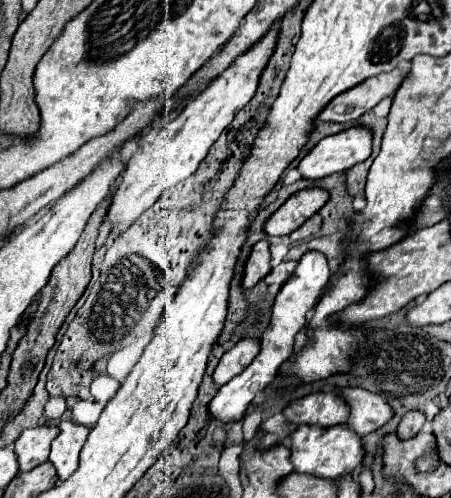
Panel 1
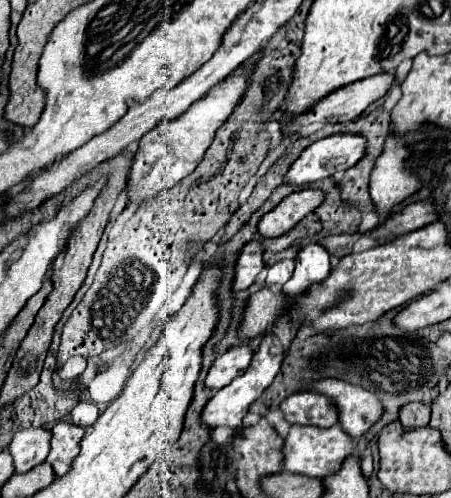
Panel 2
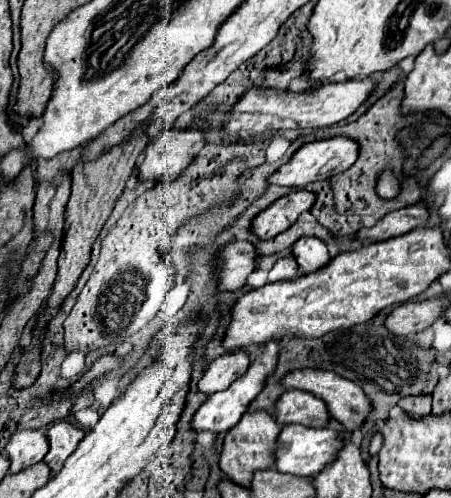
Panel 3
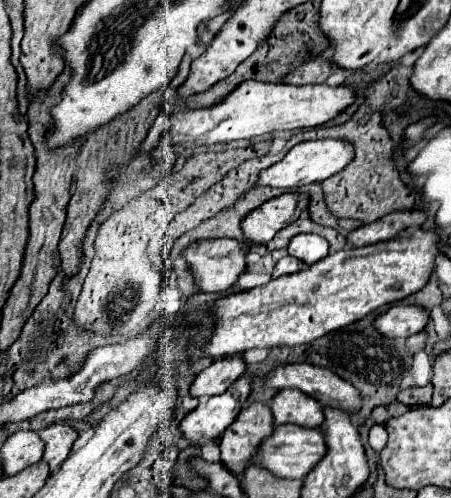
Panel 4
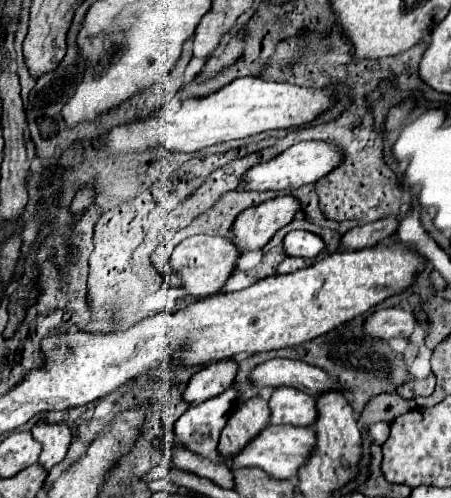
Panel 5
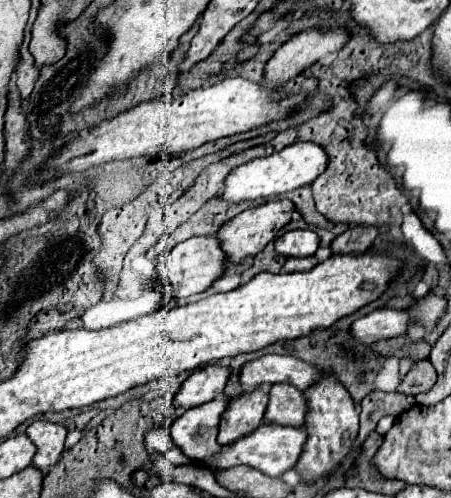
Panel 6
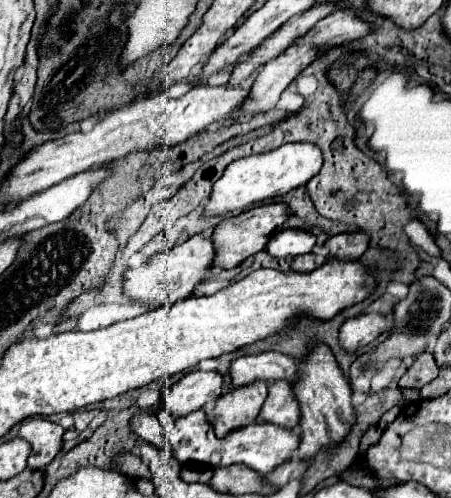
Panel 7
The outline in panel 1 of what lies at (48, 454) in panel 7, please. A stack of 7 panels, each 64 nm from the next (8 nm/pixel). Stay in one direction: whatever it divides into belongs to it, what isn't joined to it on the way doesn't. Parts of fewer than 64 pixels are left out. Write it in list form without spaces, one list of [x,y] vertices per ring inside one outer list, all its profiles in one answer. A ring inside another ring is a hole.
[[[60,422],[60,434],[52,442],[50,462],[54,464],[58,478],[66,480],[78,468],[78,454],[88,438],[88,428],[74,422]]]

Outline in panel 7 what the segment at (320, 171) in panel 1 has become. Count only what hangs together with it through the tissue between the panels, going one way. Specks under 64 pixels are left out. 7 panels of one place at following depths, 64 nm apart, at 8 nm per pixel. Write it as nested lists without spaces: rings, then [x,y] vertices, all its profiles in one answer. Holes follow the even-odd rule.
[[[296,142],[296,144],[284,144],[272,152],[266,154],[252,154],[246,158],[240,158],[232,162],[222,178],[214,184],[214,190],[210,194],[210,202],[206,206],[204,216],[220,216],[226,212],[244,210],[254,202],[268,200],[268,198],[280,198],[286,192],[308,184],[312,176],[316,176],[322,168],[322,152],[314,144],[308,142]]]

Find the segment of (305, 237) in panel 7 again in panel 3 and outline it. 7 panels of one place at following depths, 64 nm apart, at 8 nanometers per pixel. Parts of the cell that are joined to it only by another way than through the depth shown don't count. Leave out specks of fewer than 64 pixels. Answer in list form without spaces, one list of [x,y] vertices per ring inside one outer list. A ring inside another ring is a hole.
[[[306,236],[294,244],[294,258],[298,262],[296,276],[304,276],[304,274],[318,272],[322,266],[326,266],[330,260],[330,254],[328,254],[326,242],[322,242],[320,238]]]

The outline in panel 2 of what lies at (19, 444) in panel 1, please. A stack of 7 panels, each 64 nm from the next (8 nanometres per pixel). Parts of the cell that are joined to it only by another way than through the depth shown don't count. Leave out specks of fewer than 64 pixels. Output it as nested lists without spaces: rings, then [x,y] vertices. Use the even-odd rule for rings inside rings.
[[[28,428],[14,434],[10,442],[10,454],[14,458],[16,472],[28,472],[32,466],[38,466],[46,460],[50,452],[52,432],[48,428]]]

